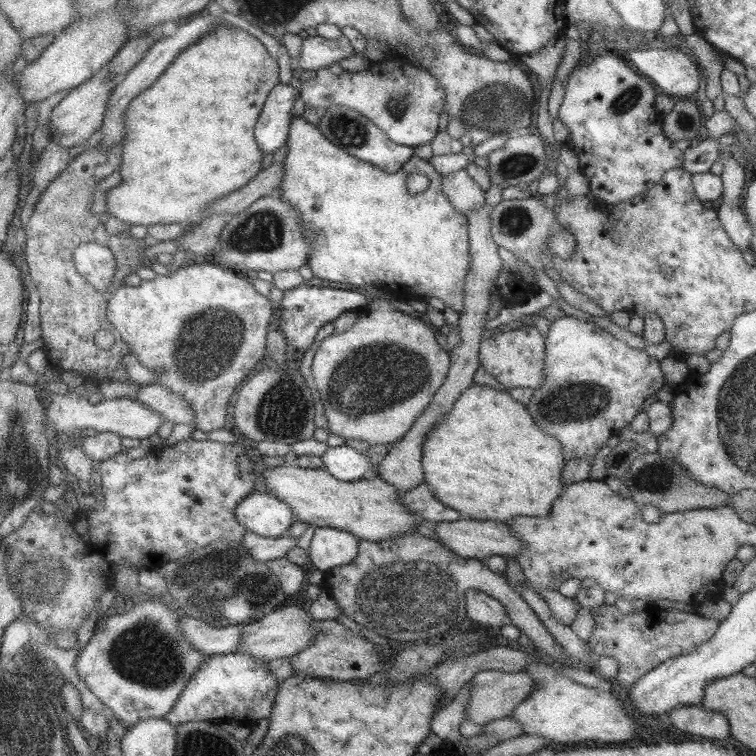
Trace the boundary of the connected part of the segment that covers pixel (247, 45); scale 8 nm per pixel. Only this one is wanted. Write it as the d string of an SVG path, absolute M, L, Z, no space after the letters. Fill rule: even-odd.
M224 23L211 28L203 36L199 36L197 42L191 43L191 46L186 47L181 54L178 53L177 58L167 66L167 70L155 80L153 85L138 93L127 104L123 138L120 142L122 161L119 164L119 168L116 169L118 174L120 174L121 183L116 188L108 190L107 194L105 194L105 206L107 210L99 214L99 220L104 222L109 216L115 216L115 218L125 224L142 224L145 226L171 223L182 223L188 226L189 222L199 222L201 216L203 216L203 212L205 212L205 208L207 208L207 204L211 200L222 198L231 192L240 190L259 172L263 153L261 153L261 149L259 149L259 145L255 141L254 127L261 113L261 107L265 103L269 92L278 83L278 65L276 64L276 60L270 58L263 44L253 35L249 35L245 30L229 23Z

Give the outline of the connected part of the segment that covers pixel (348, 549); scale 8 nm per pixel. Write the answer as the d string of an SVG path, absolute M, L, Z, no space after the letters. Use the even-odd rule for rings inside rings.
M317 527L307 551L309 562L321 572L349 564L357 557L359 540L349 532Z

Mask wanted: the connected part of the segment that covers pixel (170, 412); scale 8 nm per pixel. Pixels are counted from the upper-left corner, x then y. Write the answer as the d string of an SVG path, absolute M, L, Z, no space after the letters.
M159 383L141 385L137 390L137 396L133 399L159 413L159 417L163 417L163 420L170 420L174 424L189 424L195 430L193 409L181 395L171 393L167 387Z

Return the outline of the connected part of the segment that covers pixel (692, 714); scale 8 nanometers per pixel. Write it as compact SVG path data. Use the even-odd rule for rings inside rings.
M699 704L675 707L667 715L670 724L685 734L697 734L709 740L723 740L729 736L725 715L705 710Z

